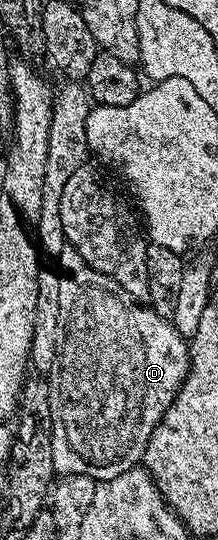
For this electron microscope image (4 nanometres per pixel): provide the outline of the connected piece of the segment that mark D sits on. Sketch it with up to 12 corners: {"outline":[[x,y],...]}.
{"outline":[[70,246],[57,258],[53,466],[136,467],[188,341]]}

